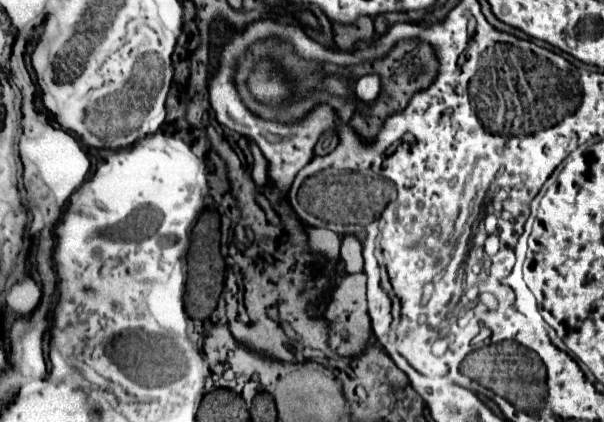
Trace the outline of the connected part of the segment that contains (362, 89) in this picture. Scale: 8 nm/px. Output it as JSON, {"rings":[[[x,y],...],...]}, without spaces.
{"rings":[[[369,74],[361,77],[355,83],[355,94],[356,96],[366,102],[372,103],[380,92],[381,81],[377,74]]]}

